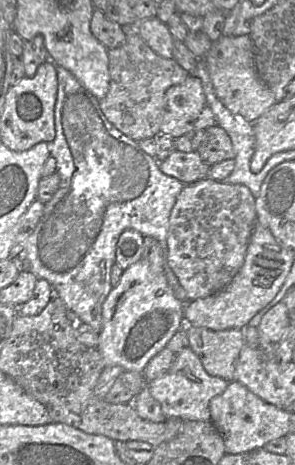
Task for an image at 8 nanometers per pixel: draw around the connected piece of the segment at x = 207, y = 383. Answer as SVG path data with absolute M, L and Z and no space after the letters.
M187 347L175 354L173 364L166 374L147 382L147 386L151 396L160 403L167 419L210 421L209 403L213 397L226 390L228 383L223 378L209 375L199 357Z

